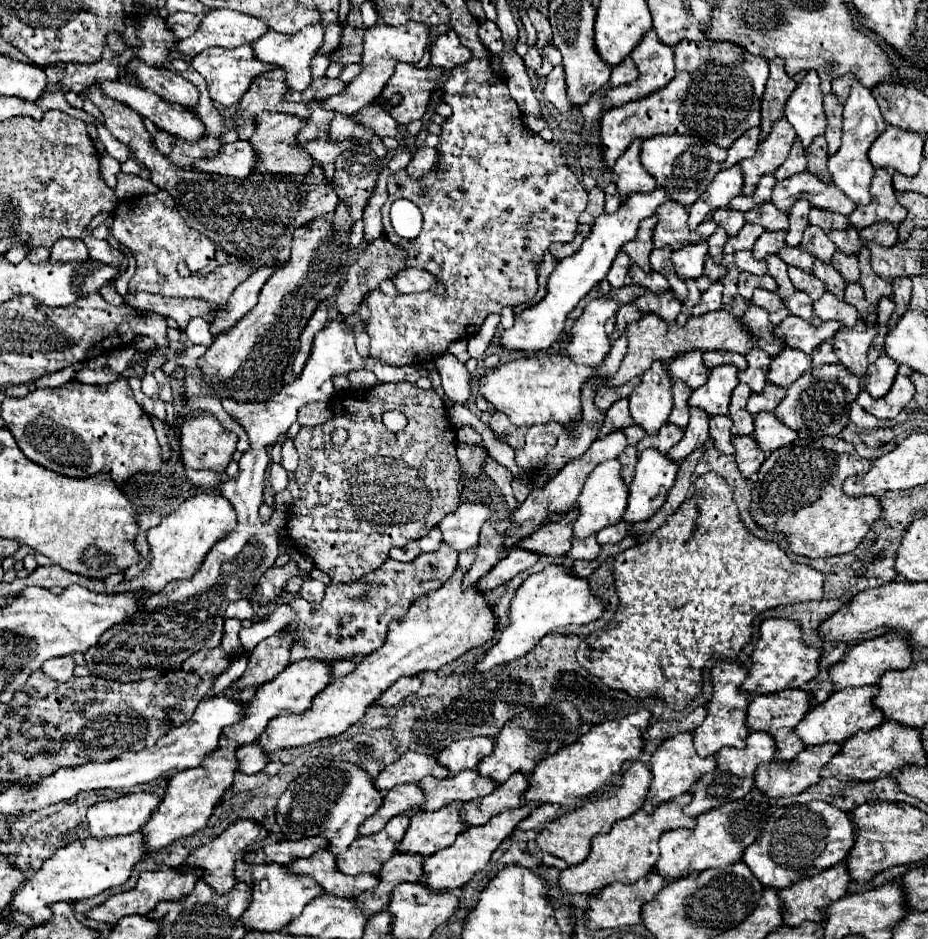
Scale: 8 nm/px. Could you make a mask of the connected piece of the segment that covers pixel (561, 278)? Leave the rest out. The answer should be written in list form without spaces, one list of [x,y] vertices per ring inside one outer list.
[[[656,189],[652,193],[634,193],[630,195],[624,205],[620,205],[620,209],[612,215],[602,213],[596,223],[592,225],[590,235],[584,239],[580,251],[576,251],[572,257],[566,257],[562,261],[558,261],[554,273],[548,279],[548,293],[546,297],[538,303],[532,305],[528,309],[524,309],[520,315],[516,315],[516,321],[510,329],[502,331],[500,343],[504,349],[508,351],[546,351],[562,333],[564,323],[566,323],[566,315],[578,305],[578,301],[594,287],[598,285],[602,279],[606,279],[606,273],[614,261],[614,257],[618,255],[620,247],[628,241],[632,241],[632,237],[636,235],[638,223],[646,217],[652,217],[656,207],[666,203],[668,195],[664,189]]]

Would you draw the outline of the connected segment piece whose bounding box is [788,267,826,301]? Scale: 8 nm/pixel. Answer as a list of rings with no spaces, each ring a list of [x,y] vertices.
[[[790,267],[788,273],[790,273],[792,285],[798,291],[808,293],[808,297],[812,297],[812,301],[816,301],[826,291],[824,283],[820,283],[820,279],[816,279],[812,273],[800,273],[800,269],[794,269],[794,267]]]

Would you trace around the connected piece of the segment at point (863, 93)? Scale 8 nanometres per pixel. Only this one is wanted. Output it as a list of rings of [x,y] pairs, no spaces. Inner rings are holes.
[[[858,81],[852,85],[850,95],[844,103],[844,127],[842,127],[842,145],[840,149],[828,157],[828,171],[832,177],[832,183],[850,197],[856,205],[868,205],[870,197],[870,179],[874,175],[874,167],[868,161],[868,149],[876,141],[876,137],[884,131],[886,123],[880,115],[880,109],[876,105],[876,99],[872,97],[870,89],[862,87]]]

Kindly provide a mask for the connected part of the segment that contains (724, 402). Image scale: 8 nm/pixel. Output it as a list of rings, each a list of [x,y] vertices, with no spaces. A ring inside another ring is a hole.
[[[720,365],[710,371],[706,385],[692,391],[688,405],[704,409],[710,417],[728,415],[730,395],[738,385],[738,371],[732,365]]]

